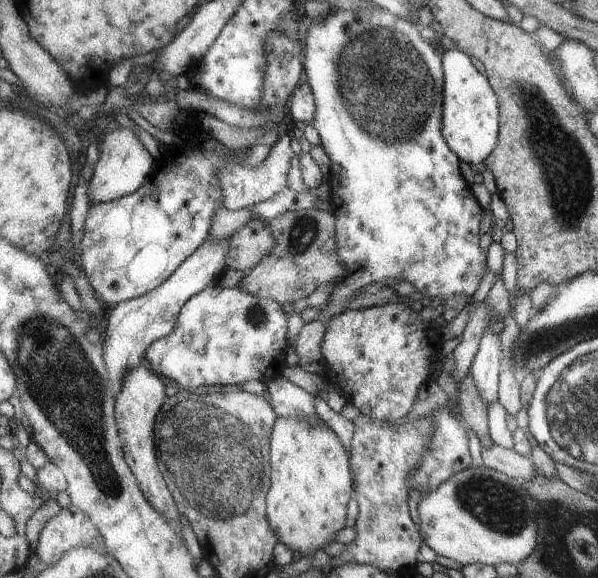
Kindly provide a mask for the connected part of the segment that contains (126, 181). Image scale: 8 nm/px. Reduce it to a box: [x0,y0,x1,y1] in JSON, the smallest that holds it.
[89,127,159,203]

